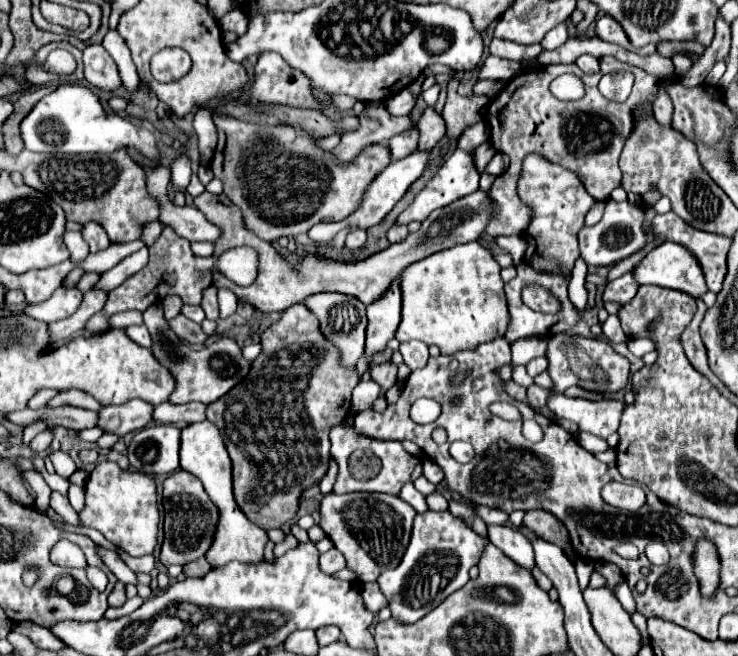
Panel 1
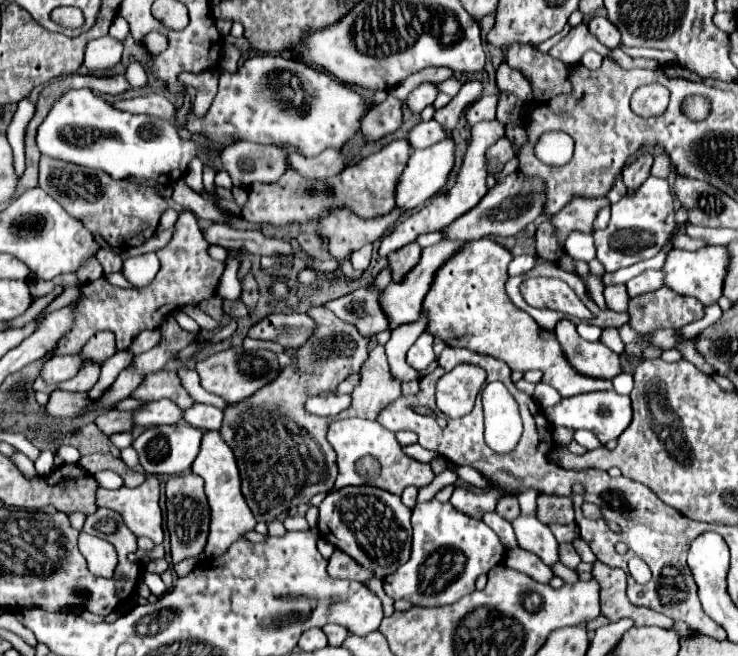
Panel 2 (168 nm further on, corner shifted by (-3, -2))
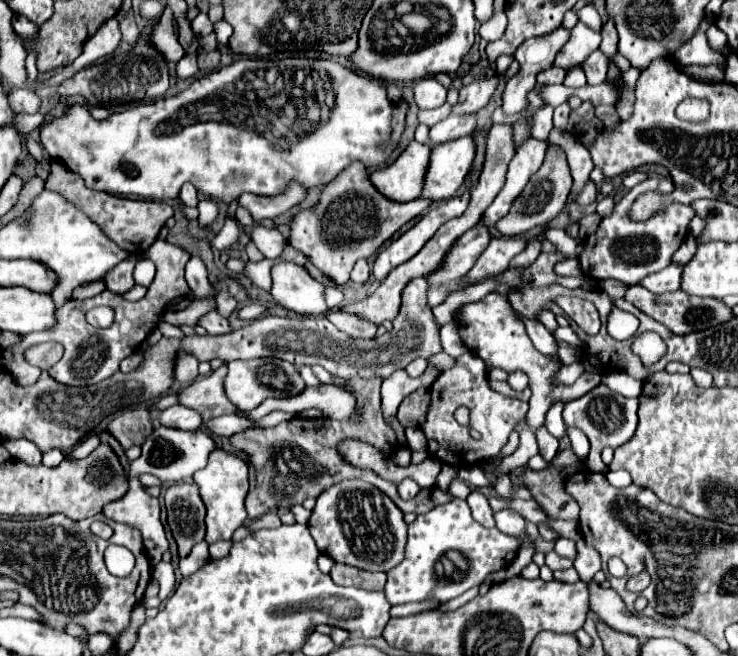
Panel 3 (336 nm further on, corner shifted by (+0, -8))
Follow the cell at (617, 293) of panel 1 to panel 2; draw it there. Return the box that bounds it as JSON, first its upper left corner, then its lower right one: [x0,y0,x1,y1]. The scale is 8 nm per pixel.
[626,270,664,296]

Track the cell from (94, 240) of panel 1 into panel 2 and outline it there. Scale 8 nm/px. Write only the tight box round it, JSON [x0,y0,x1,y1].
[96,246,124,274]

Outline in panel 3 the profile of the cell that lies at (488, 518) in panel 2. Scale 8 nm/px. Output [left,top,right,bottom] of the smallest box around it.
[467,492,495,528]

